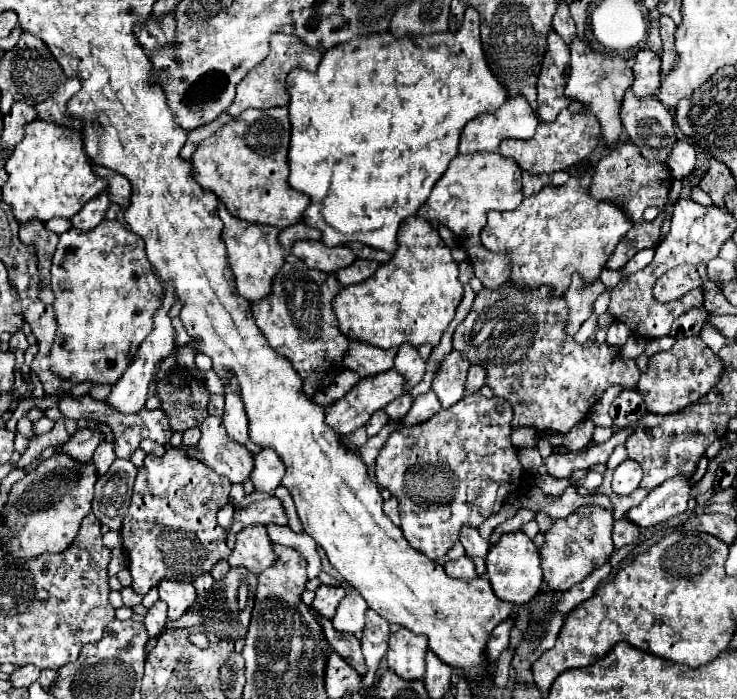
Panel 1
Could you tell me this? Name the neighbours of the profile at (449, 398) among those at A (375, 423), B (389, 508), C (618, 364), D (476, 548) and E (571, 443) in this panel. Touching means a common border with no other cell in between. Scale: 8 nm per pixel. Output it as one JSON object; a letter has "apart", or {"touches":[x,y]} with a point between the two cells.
{"A":"apart","B":"apart","C":{"touches":[464,355]},"D":"apart","E":"apart"}

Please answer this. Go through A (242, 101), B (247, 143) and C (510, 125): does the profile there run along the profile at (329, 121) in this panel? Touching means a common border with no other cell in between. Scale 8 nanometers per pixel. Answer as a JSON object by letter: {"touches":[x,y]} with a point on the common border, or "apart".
{"A":{"touches":[300,67]},"B":{"touches":[289,167]},"C":{"touches":[475,117]}}

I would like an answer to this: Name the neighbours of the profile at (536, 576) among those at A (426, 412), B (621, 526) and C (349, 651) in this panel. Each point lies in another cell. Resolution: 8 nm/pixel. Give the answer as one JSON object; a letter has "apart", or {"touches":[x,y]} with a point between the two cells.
{"A":"apart","B":"apart","C":"apart"}

